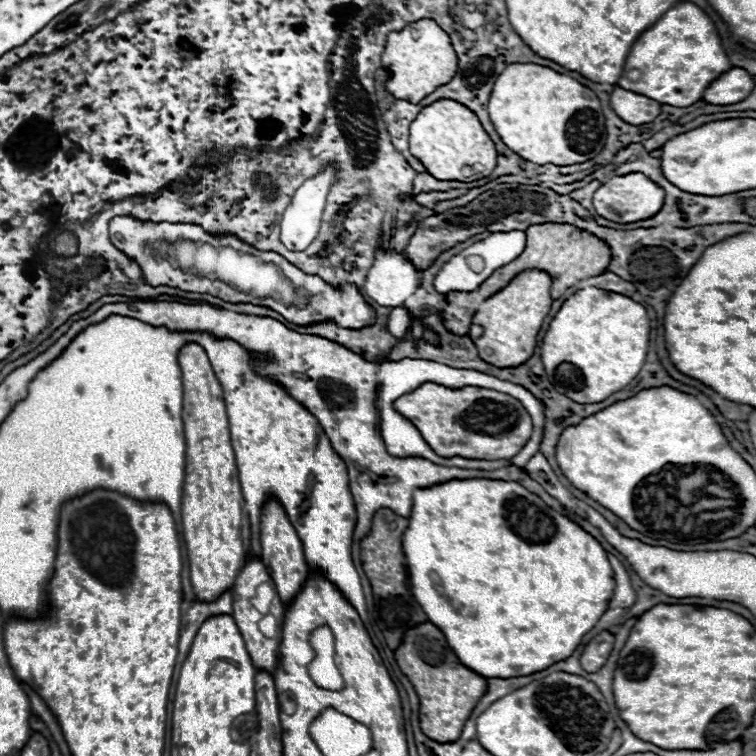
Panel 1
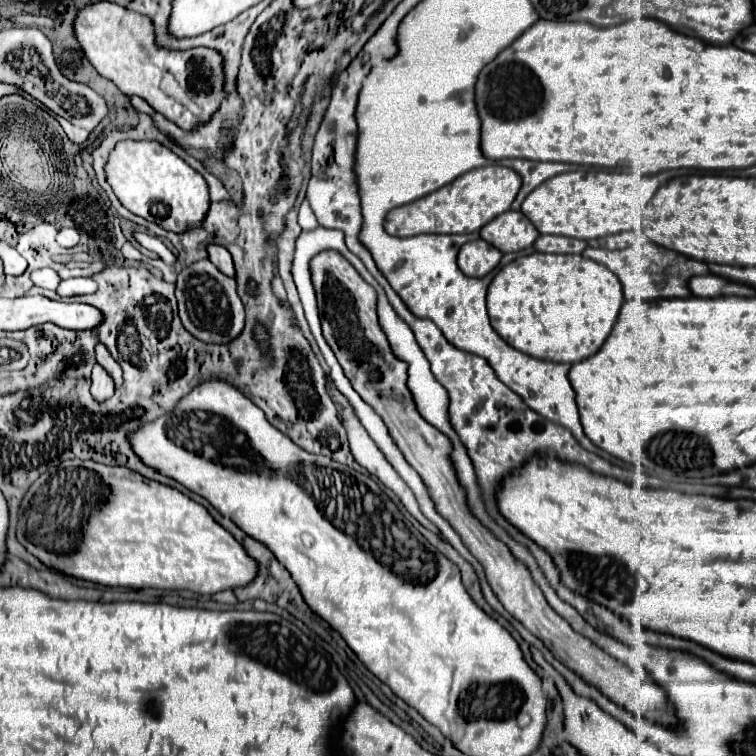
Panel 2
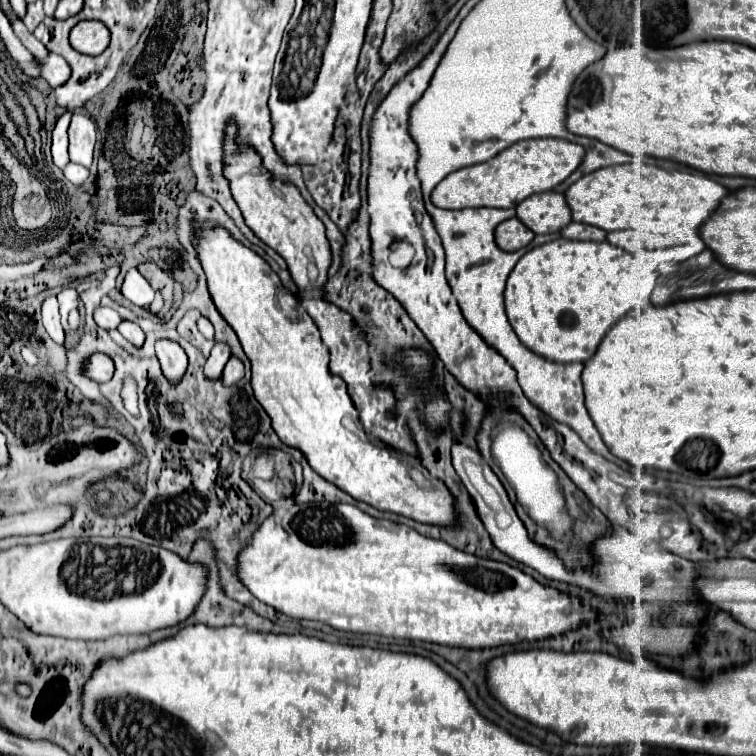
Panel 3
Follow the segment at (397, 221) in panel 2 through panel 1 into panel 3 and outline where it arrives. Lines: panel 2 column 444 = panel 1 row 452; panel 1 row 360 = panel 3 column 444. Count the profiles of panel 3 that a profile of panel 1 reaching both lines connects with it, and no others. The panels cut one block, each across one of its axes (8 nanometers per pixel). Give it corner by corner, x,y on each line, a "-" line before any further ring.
538,138
538,140
522,140
502,150
488,162
468,166
446,176
432,190
432,204
444,210
462,210
462,208
514,208
524,198
552,190
560,182
564,182
582,162
584,148
572,144
568,140
558,138

